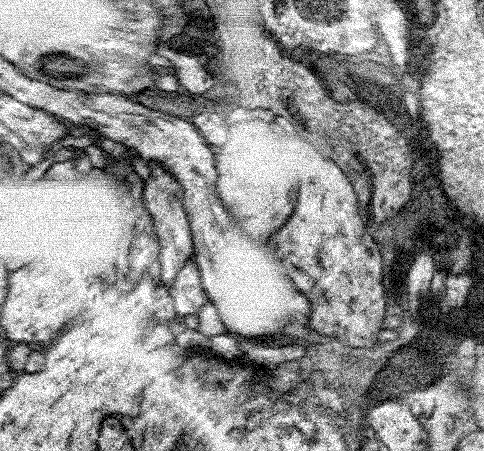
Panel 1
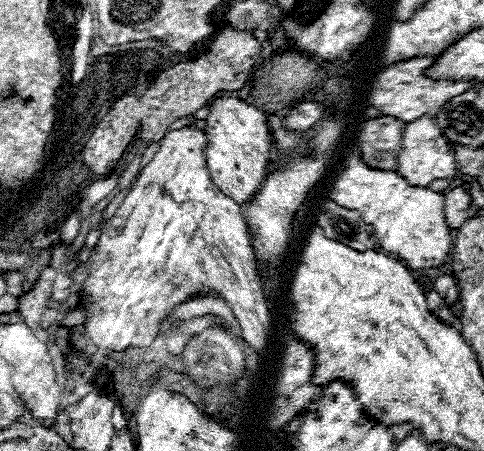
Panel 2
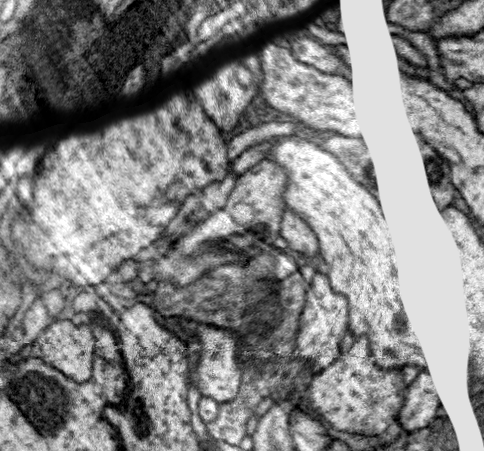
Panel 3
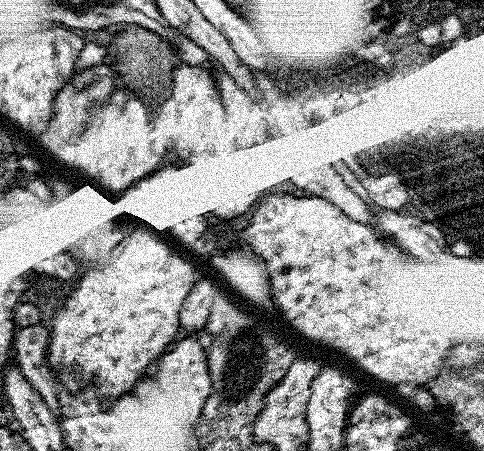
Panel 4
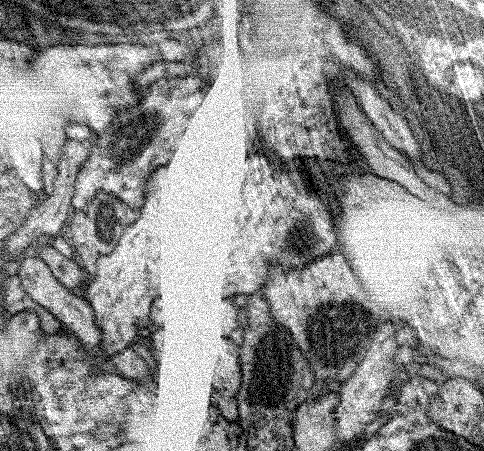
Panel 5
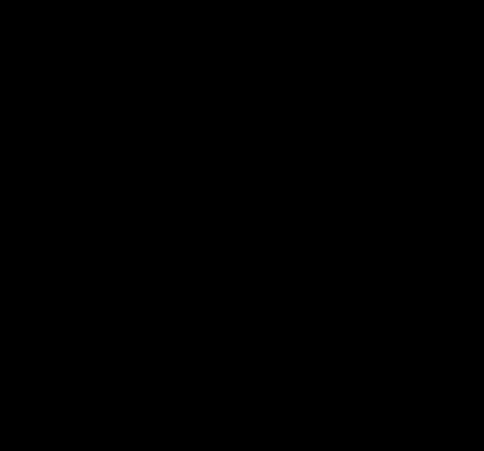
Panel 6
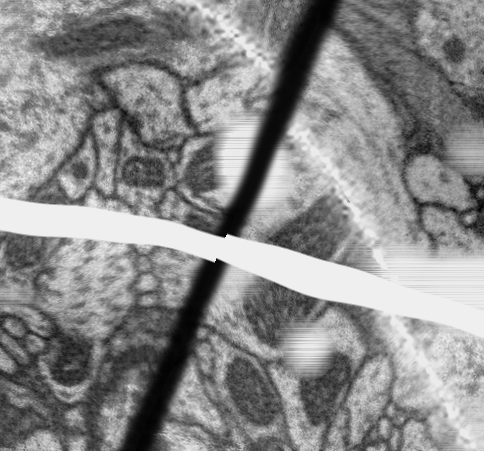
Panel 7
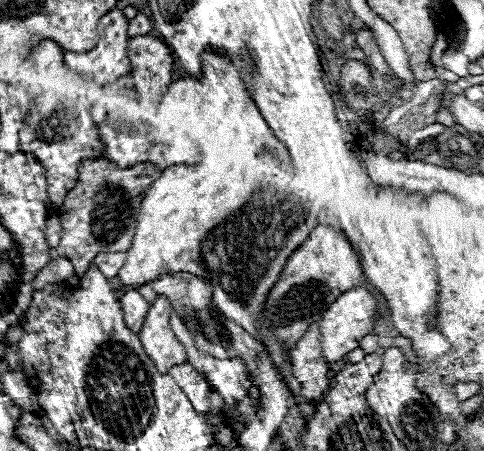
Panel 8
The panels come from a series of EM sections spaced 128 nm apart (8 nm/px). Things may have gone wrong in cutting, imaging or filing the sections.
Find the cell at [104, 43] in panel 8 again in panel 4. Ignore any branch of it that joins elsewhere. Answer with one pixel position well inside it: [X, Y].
[23, 82]

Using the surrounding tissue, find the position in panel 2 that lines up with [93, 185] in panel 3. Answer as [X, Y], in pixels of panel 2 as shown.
[118, 257]

